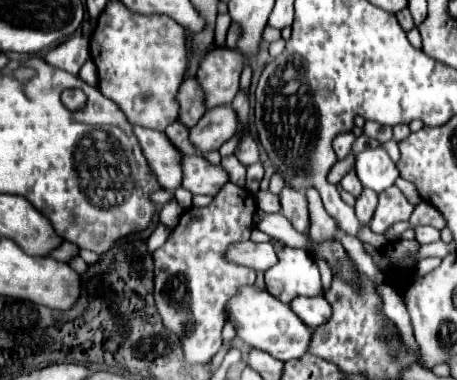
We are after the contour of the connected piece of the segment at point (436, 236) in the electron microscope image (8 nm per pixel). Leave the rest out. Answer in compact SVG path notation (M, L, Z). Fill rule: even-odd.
M414 226L414 230L416 230L416 240L420 244L432 244L440 240L440 230L432 226Z

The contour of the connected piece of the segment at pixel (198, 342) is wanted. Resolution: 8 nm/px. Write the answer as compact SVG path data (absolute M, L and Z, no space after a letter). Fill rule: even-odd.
M228 182L204 208L188 208L166 244L154 252L154 300L164 328L174 332L182 344L188 364L208 364L222 346L226 302L238 286L254 284L256 272L228 264L222 258L230 242L250 238L254 228L256 198L250 190Z

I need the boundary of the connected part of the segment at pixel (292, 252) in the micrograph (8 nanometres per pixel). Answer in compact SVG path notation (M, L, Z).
M278 248L278 262L266 270L266 290L288 304L296 296L322 294L320 272L312 256L300 248Z

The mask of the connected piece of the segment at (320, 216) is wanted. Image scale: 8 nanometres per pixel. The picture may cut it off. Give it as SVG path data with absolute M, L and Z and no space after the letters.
M309 188L306 192L308 209L312 216L312 228L310 228L310 238L314 242L326 242L338 236L338 226L330 218L330 214L324 210L320 194L315 188Z

